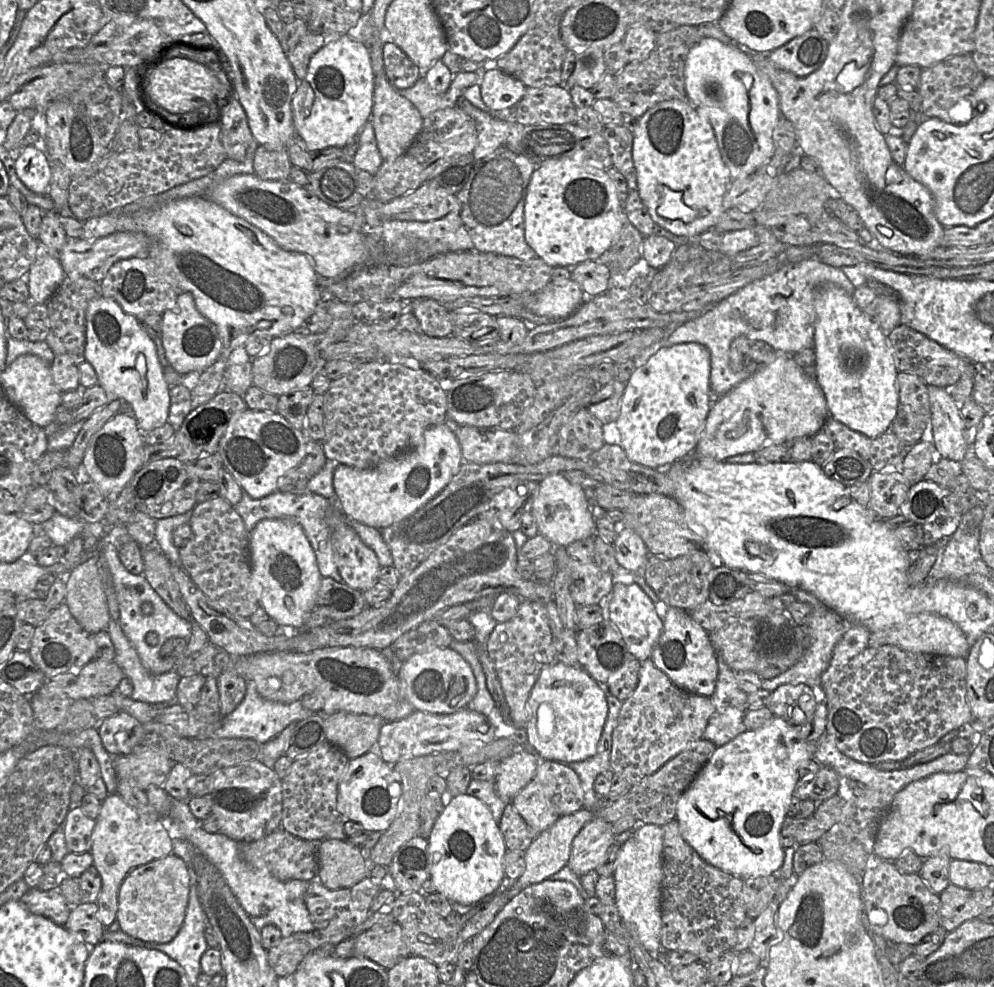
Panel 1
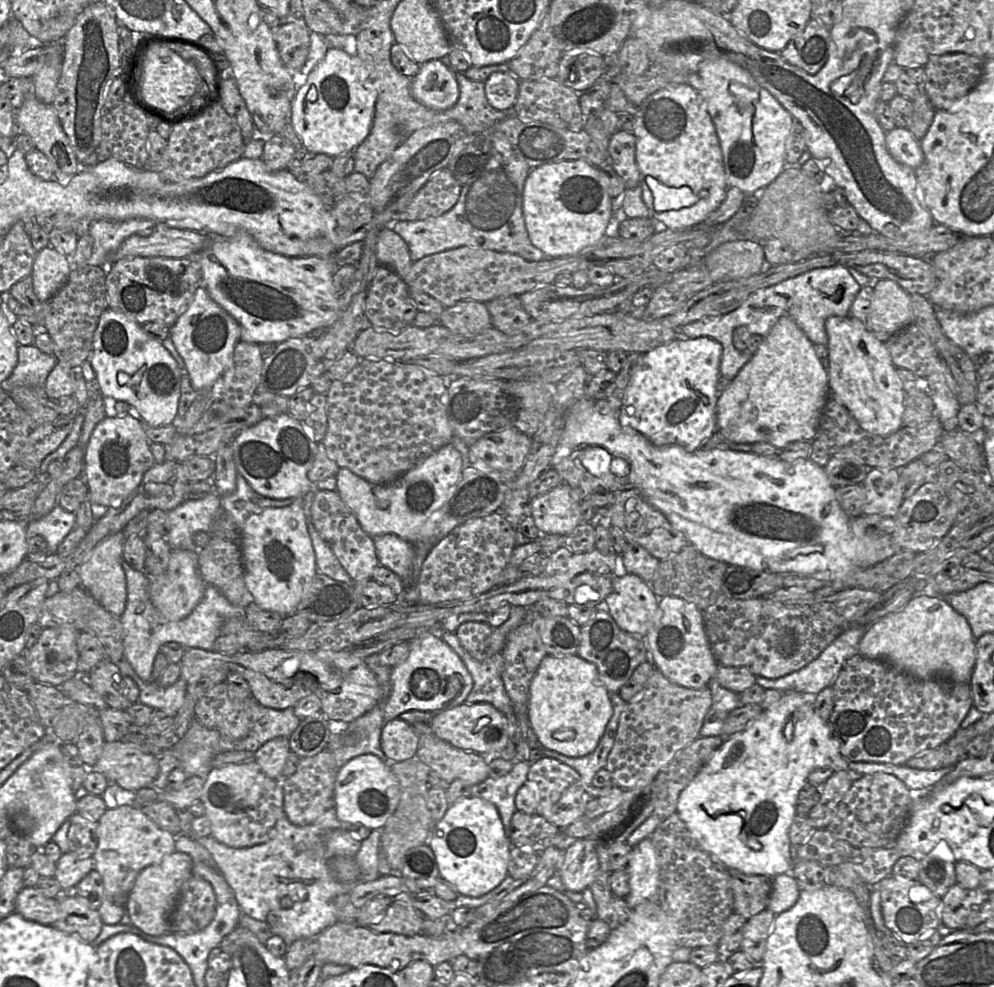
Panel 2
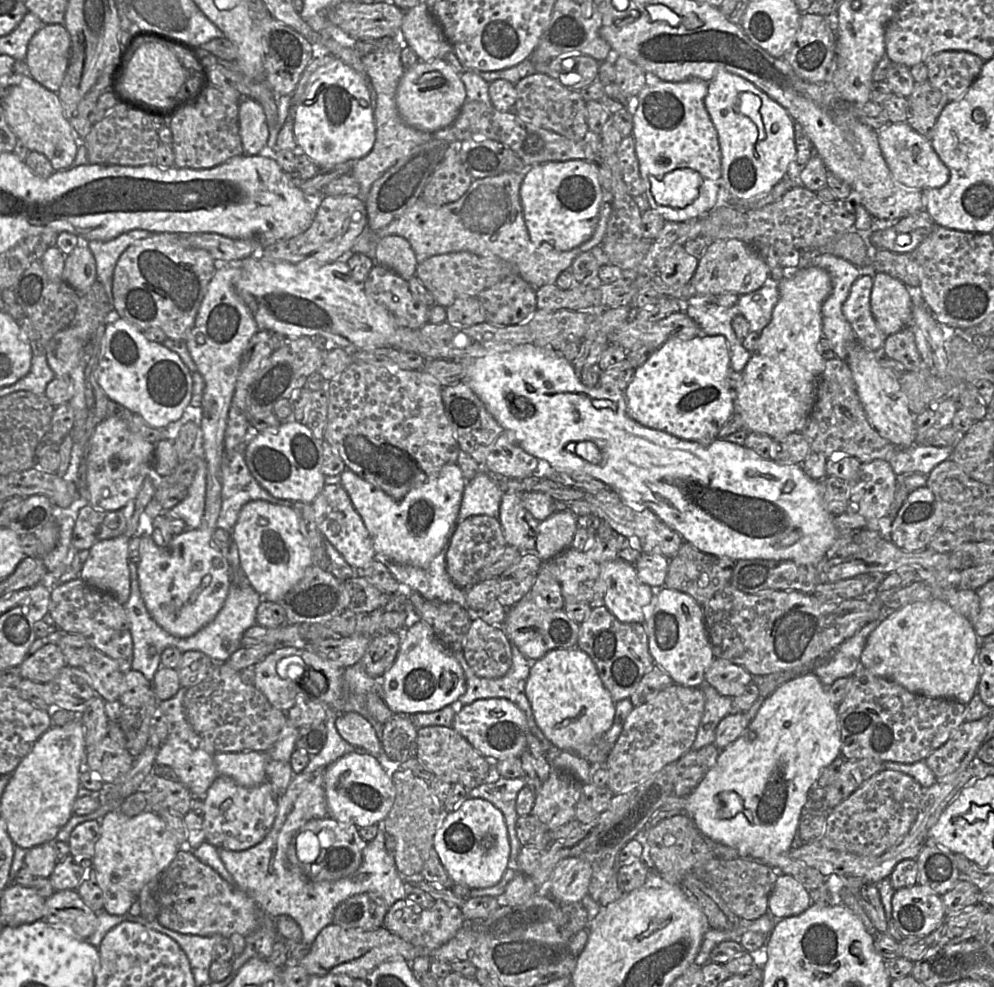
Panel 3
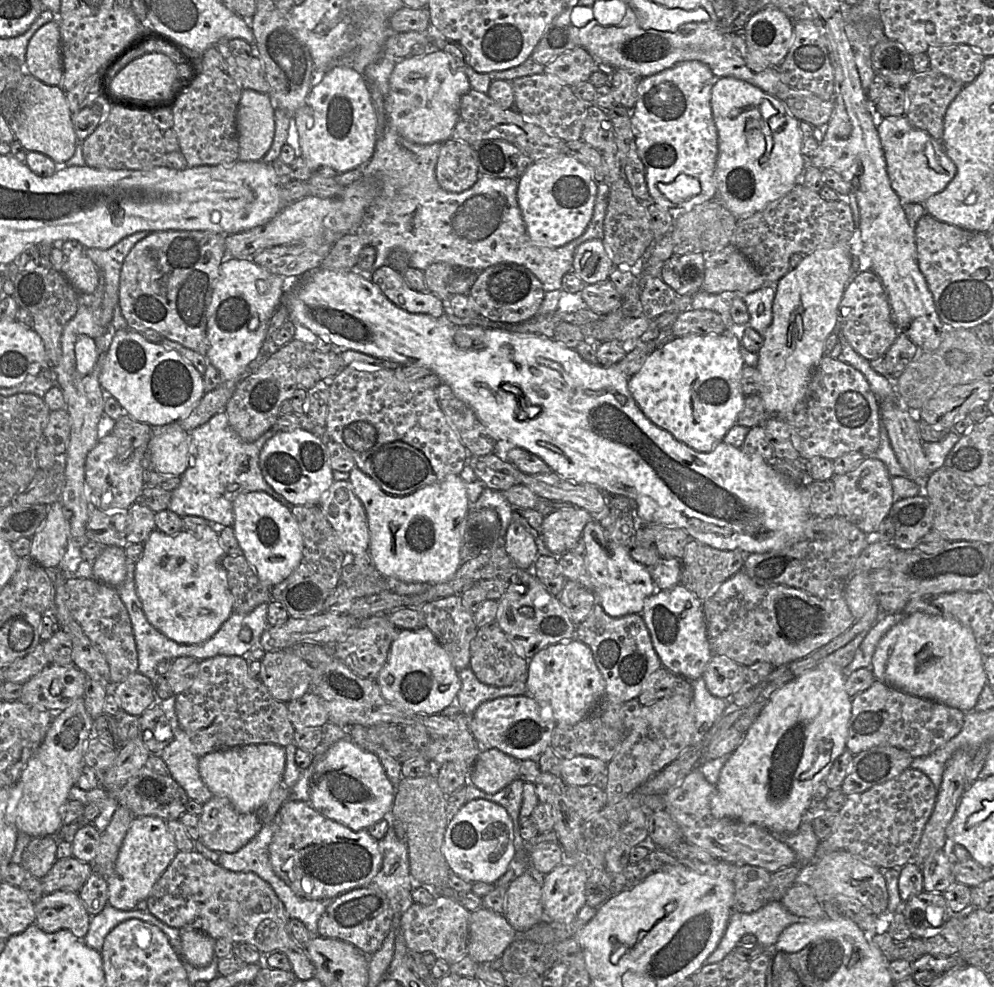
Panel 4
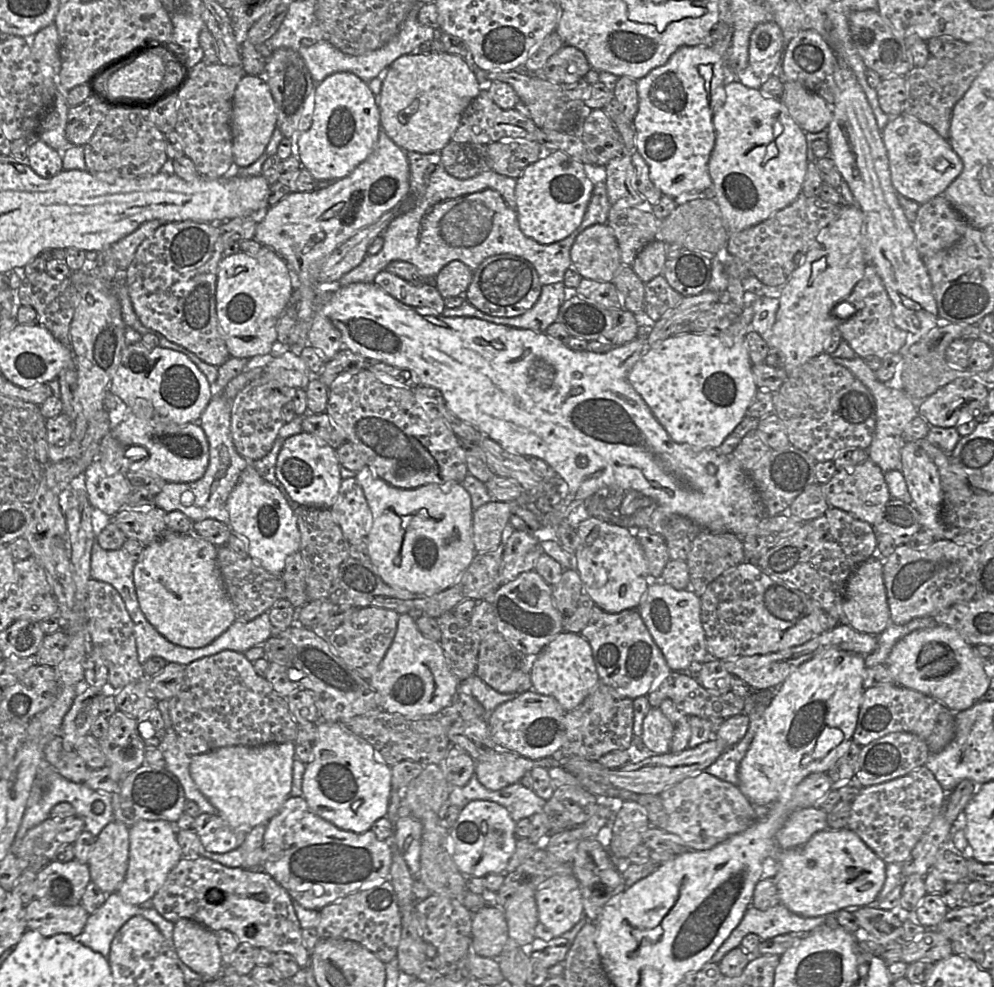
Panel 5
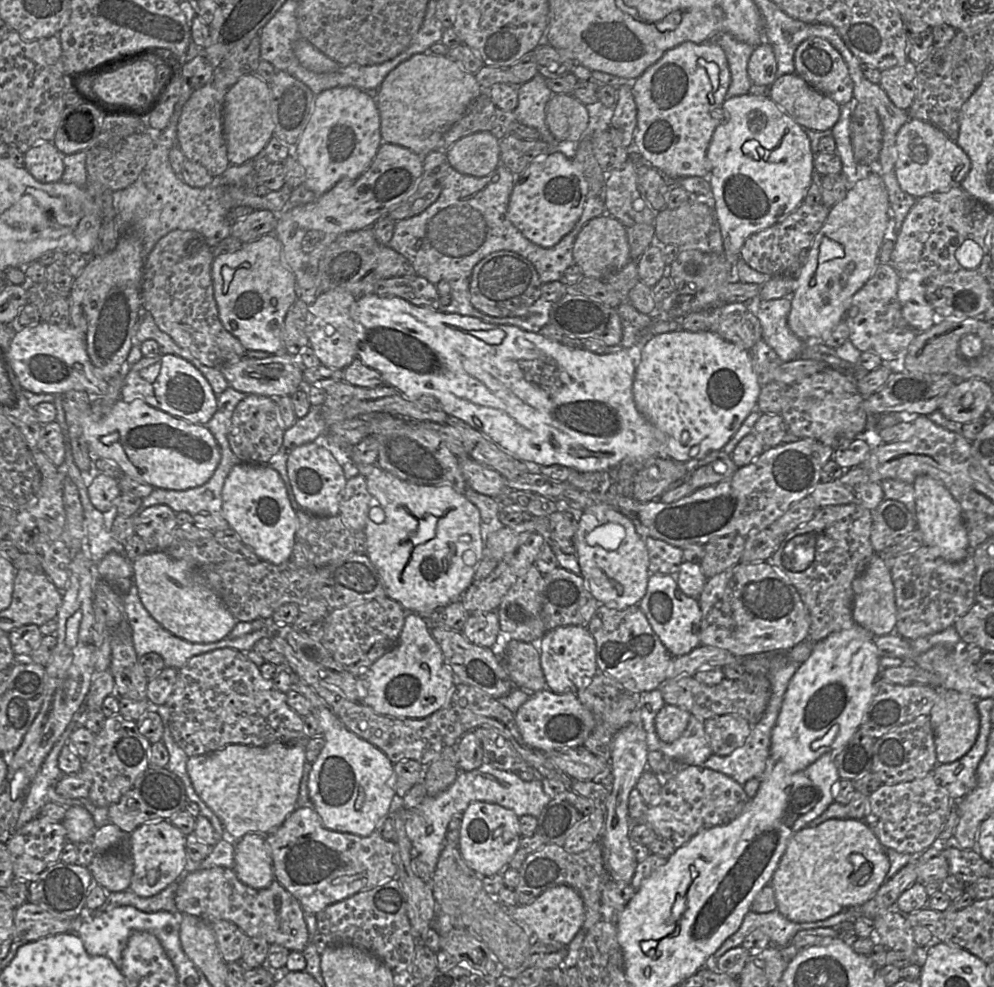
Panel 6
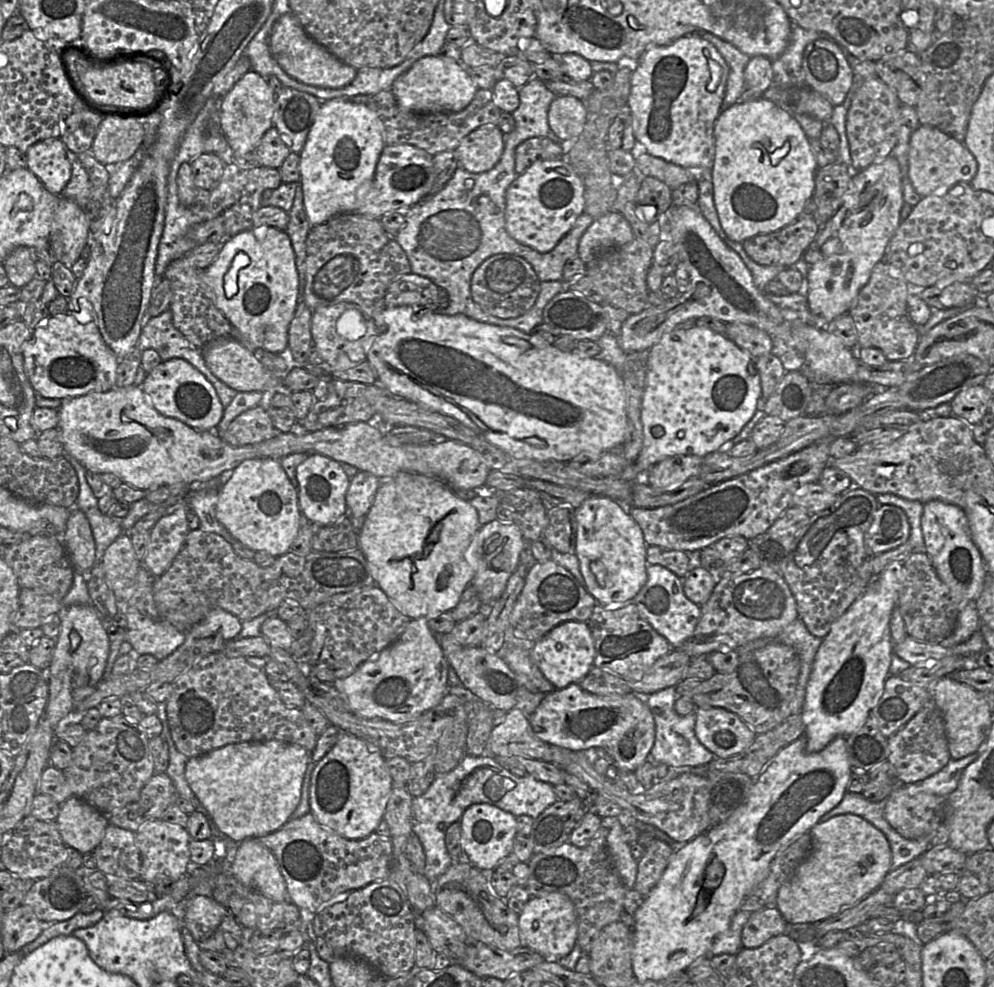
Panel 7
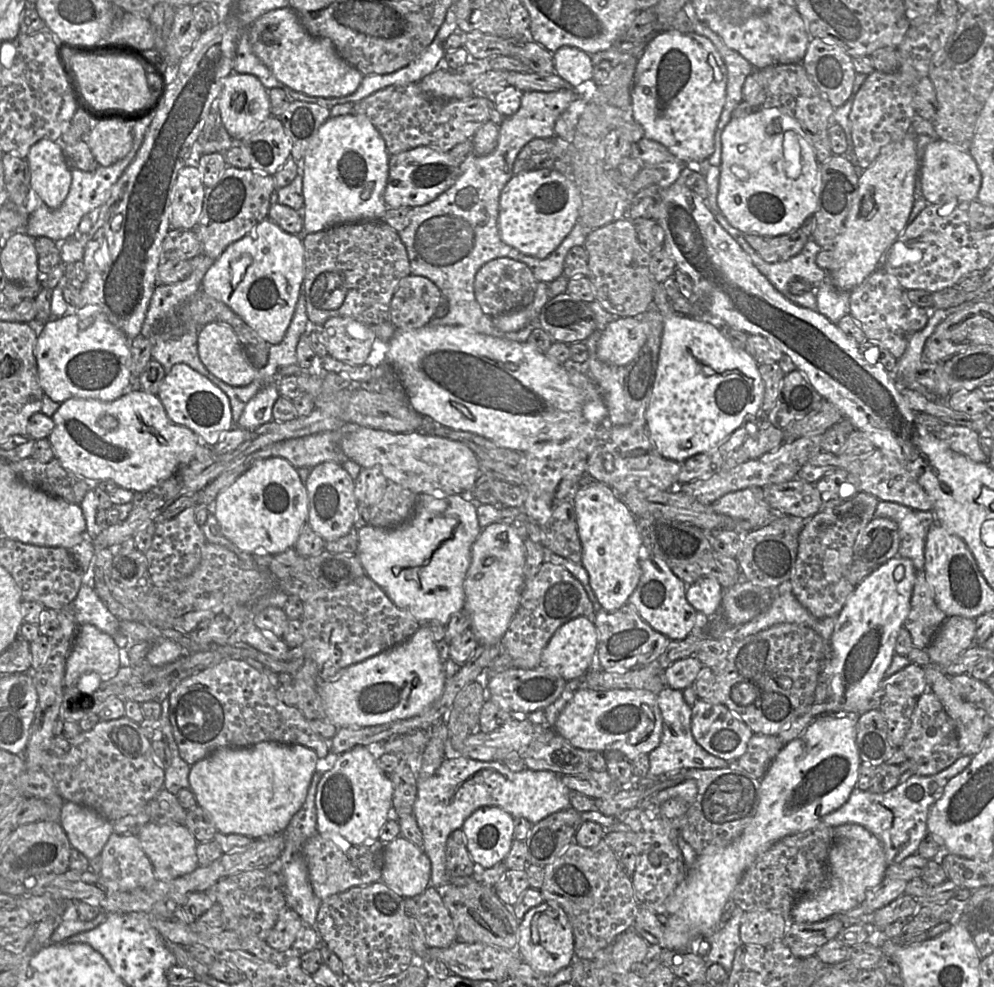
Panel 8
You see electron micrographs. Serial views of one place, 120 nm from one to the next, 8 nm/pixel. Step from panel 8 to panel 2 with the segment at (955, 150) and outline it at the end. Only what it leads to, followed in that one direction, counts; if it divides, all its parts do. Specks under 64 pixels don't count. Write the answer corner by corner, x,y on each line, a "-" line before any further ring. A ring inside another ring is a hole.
895,127
886,132
885,142
891,156
899,163
914,170
923,163
920,142
907,128

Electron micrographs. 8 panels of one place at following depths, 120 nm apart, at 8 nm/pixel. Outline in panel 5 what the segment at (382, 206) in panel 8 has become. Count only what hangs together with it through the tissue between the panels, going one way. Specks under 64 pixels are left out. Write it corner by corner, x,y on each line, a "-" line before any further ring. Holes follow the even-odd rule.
337,72
326,77
315,87
315,102
312,123
308,130
297,138
299,160
317,181
333,181
348,176
374,151
381,131
380,110
377,97
367,83
349,72

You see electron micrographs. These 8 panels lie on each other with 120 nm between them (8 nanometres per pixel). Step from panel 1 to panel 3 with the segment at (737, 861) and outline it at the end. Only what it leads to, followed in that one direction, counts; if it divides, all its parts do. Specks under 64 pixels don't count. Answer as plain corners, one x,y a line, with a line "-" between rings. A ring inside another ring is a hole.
809,672
785,682
768,696
754,719
733,743
720,751
714,766
695,789
685,797
688,815
703,837
737,850
739,858
753,859
778,873
793,876
805,889
828,887
828,876
789,857
794,837
809,791
821,772
841,755
837,708
829,699
827,688

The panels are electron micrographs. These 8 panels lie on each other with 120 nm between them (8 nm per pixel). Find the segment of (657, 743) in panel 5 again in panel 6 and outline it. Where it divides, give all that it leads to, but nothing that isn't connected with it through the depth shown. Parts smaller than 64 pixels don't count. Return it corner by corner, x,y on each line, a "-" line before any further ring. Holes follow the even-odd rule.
666,705
655,717
655,731
659,739
665,743
676,741
685,731
691,714
677,706

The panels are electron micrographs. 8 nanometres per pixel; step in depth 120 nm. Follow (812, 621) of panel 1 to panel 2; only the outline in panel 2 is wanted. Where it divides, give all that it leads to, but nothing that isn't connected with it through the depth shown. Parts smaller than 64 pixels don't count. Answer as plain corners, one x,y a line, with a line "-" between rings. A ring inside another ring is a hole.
851,625
841,633
824,651
813,661
799,670
779,678
765,678
756,676
756,684
766,689
780,691
797,691
817,694
825,687
831,686
848,659
859,654
859,642
869,626

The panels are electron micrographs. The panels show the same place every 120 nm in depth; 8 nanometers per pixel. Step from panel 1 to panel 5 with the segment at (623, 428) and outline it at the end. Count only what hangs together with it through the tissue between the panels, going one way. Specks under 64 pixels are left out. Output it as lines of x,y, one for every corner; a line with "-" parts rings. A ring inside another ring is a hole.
746,305
739,321
721,333
688,332
669,336
655,343
634,365
628,381
641,396
651,413
665,429
669,437
678,444
687,444
697,451
719,449
723,441
747,416
757,385
752,373
752,362
746,347
746,334
751,330
753,308

